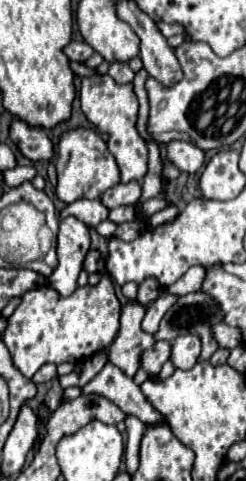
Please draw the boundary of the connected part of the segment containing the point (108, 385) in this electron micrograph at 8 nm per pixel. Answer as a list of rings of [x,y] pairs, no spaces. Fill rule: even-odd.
[[[110,362],[102,368],[100,374],[96,374],[94,380],[84,386],[82,392],[98,394],[112,400],[116,406],[120,406],[122,412],[140,418],[148,426],[152,426],[152,422],[166,422],[166,418],[140,392],[140,386],[134,384],[130,376],[126,376],[120,368]]]

